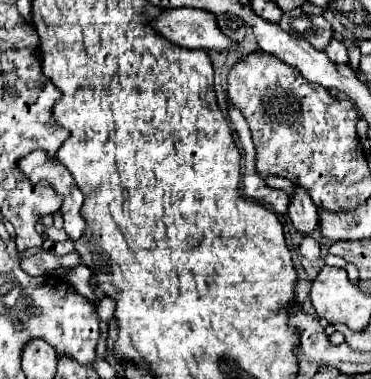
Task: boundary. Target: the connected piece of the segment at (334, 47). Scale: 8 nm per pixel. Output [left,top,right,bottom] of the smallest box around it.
[325,38,349,64]

